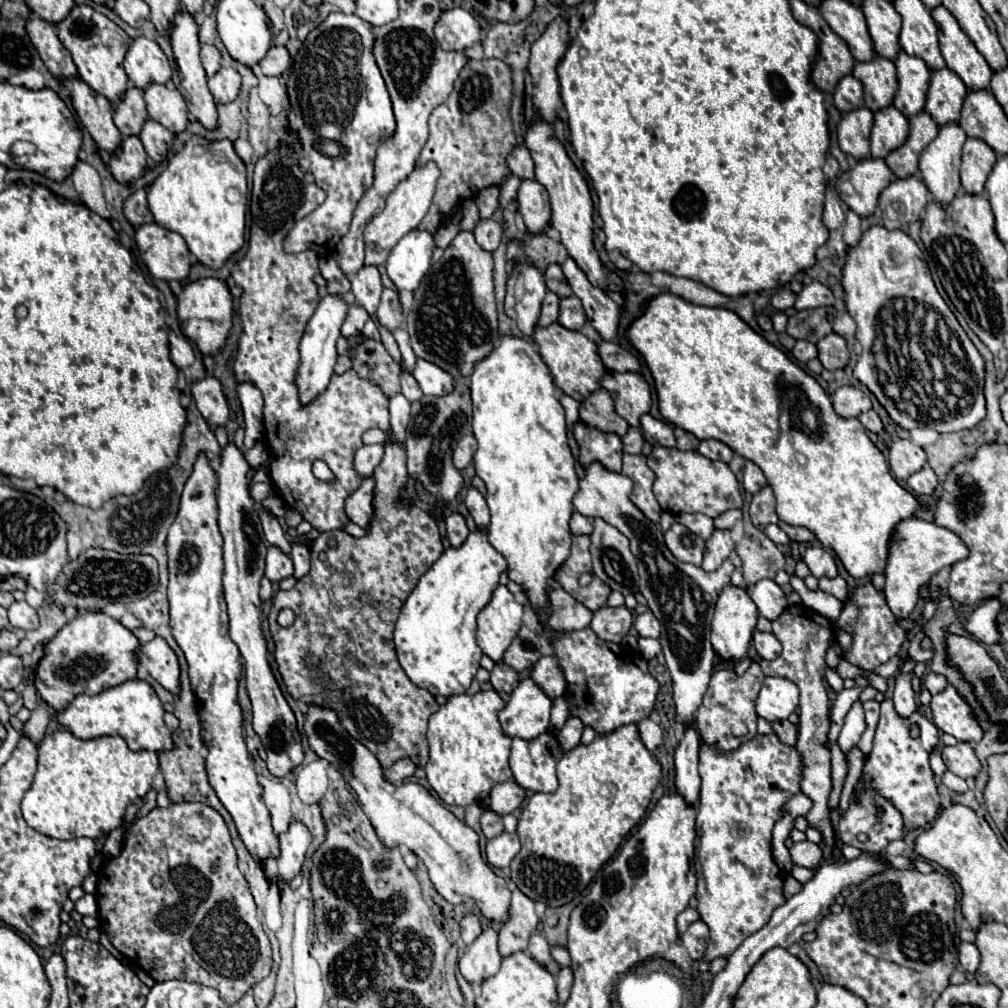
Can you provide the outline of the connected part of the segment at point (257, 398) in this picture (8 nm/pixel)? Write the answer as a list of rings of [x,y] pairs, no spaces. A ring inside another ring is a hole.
[[[239,383],[239,401],[245,413],[244,447],[251,449],[263,435],[263,397],[253,383]]]

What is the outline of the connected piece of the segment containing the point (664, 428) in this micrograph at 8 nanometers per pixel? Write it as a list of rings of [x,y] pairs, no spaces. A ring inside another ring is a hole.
[[[643,415],[641,417],[641,431],[643,437],[653,445],[663,445],[663,447],[675,447],[675,435],[673,435],[673,427],[665,421],[659,421],[651,415]]]

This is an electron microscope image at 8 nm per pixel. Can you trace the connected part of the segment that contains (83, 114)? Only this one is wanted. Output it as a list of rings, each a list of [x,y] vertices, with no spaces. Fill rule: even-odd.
[[[65,79],[63,83],[71,91],[73,107],[97,147],[107,153],[113,153],[117,147],[121,147],[123,137],[113,123],[111,103],[81,79]]]

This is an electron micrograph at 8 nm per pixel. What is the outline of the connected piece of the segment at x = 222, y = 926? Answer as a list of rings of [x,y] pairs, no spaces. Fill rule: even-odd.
[[[193,801],[193,803],[171,803],[169,807],[161,809],[155,807],[151,809],[145,817],[139,817],[127,831],[123,847],[119,857],[105,857],[99,871],[97,871],[97,891],[95,891],[95,899],[97,899],[97,907],[99,907],[99,921],[101,927],[105,929],[109,941],[113,943],[113,947],[129,957],[131,961],[135,961],[145,973],[149,973],[155,981],[167,981],[167,979],[187,979],[193,983],[201,983],[201,985],[209,985],[215,987],[221,993],[221,999],[227,1005],[233,1005],[235,1001],[239,1001],[255,983],[259,983],[261,979],[265,979],[271,971],[271,945],[269,945],[269,937],[265,935],[261,921],[257,919],[255,913],[255,901],[253,895],[249,891],[249,883],[245,879],[245,875],[239,871],[237,867],[237,851],[231,843],[231,835],[229,829],[223,821],[223,817],[209,805]]]

